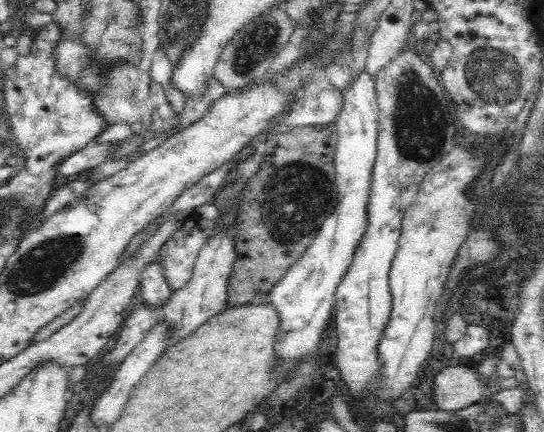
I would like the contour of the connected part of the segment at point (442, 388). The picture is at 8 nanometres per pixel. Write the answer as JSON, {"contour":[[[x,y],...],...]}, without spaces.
{"contour":[[[451,362],[435,376],[431,386],[431,400],[441,410],[457,411],[475,404],[479,398],[493,394],[495,390],[517,388],[520,383],[515,377],[499,377],[487,387],[472,367]]]}

